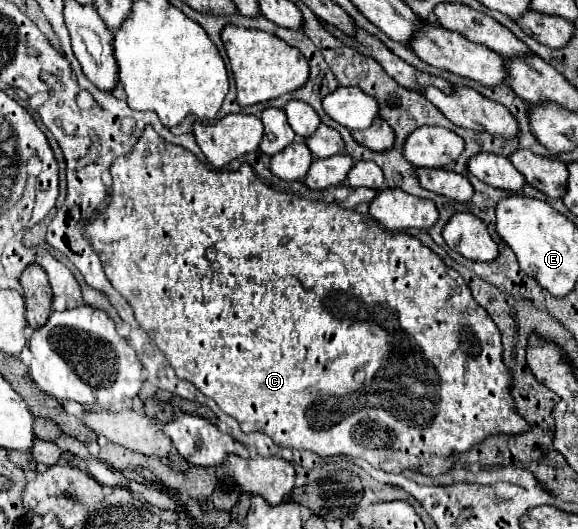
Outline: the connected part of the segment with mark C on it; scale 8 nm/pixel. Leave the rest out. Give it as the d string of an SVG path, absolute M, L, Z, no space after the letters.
M150 125L144 127L132 151L112 163L110 175L114 181L106 209L98 211L90 221L82 221L84 237L92 249L102 255L102 265L112 287L122 297L130 297L126 301L134 311L134 319L164 353L176 377L194 383L198 391L214 399L226 415L240 423L244 433L262 431L270 435L278 447L308 449L320 457L360 457L388 473L408 469L424 475L440 475L454 465L456 453L468 451L484 437L496 433L516 435L530 429L528 423L516 415L512 395L508 393L512 377L502 363L502 343L496 323L474 297L470 297L472 293L466 281L416 237L408 233L390 235L374 219L346 209L340 203L324 203L295 193L274 191L248 163L242 163L240 169L234 171L212 171L188 149L166 145Z

